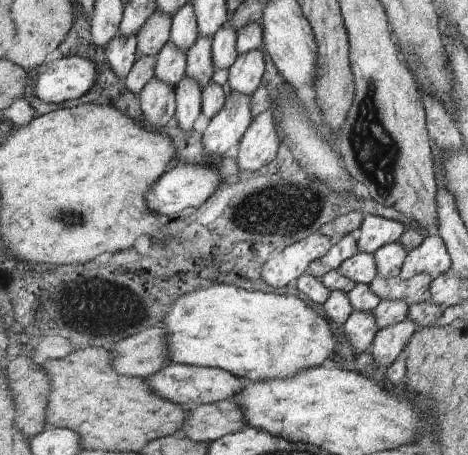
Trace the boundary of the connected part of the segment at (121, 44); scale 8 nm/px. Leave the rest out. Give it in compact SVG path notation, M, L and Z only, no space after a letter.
M118 34L105 46L106 62L122 81L128 76L138 59L137 50L136 34L132 34L128 38Z

